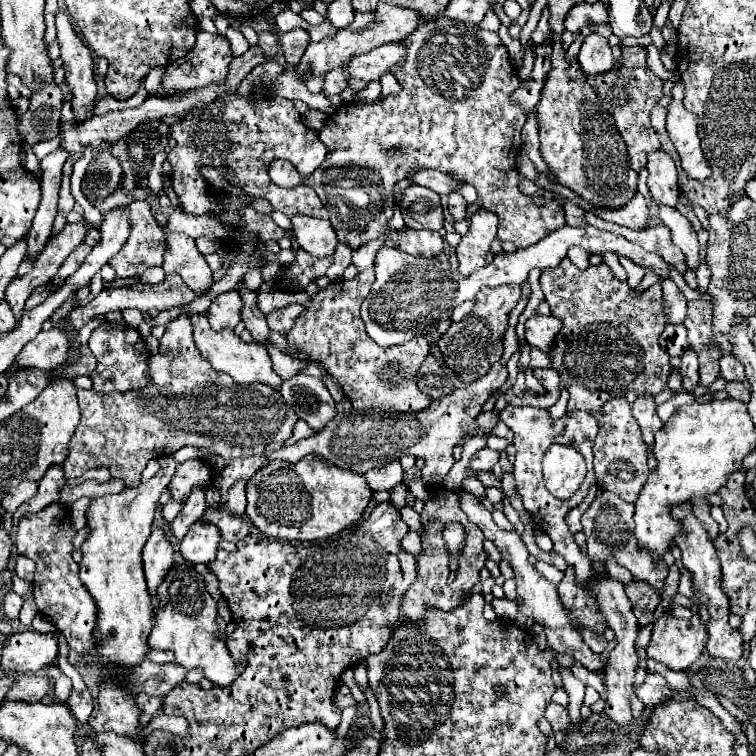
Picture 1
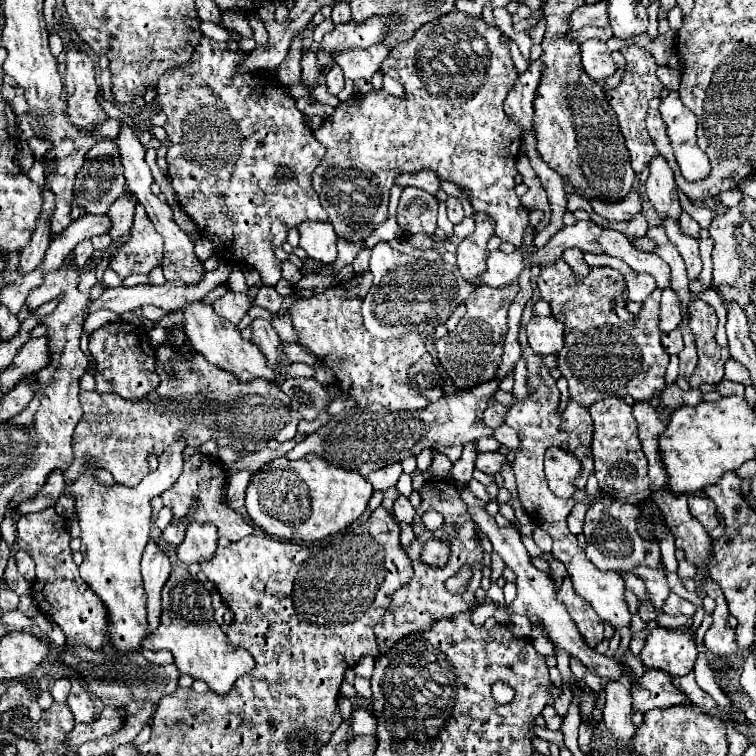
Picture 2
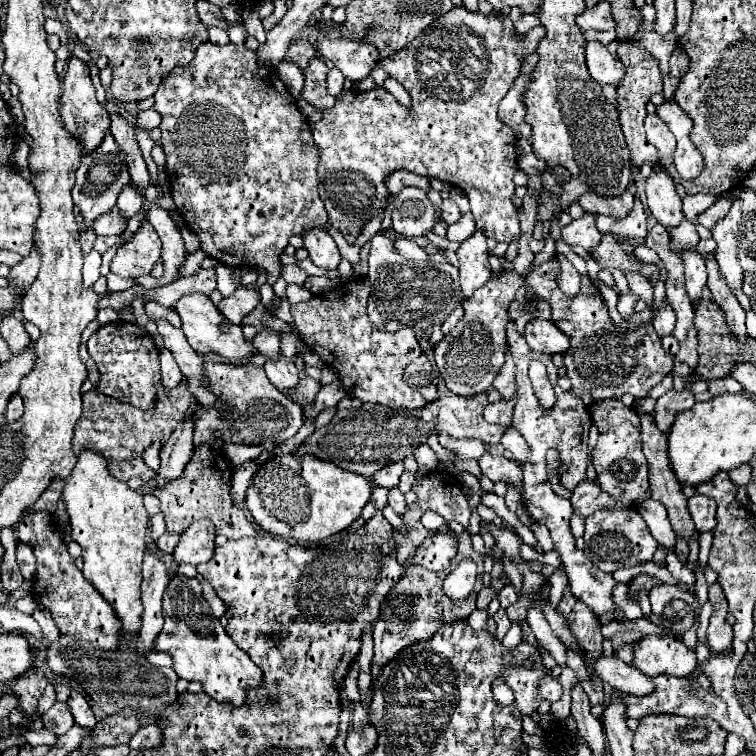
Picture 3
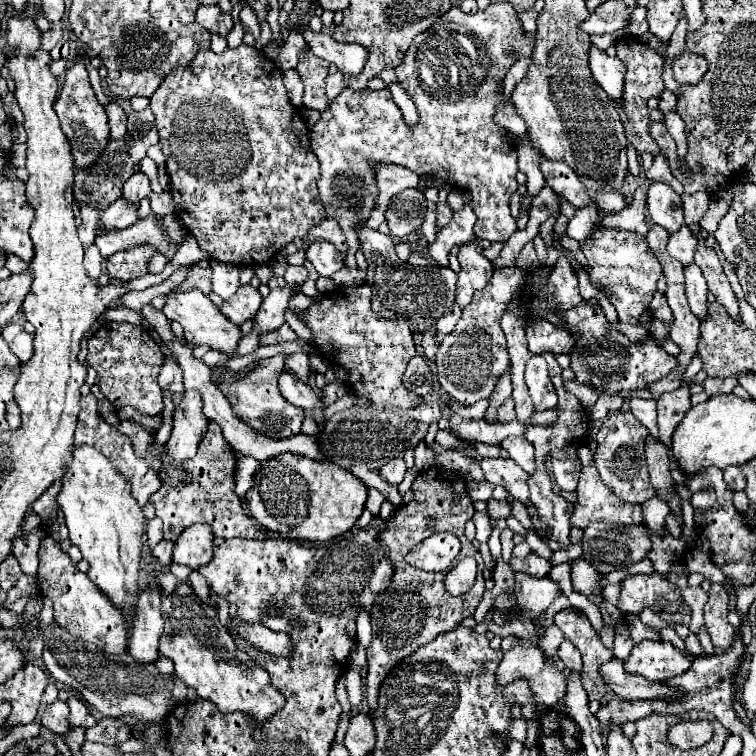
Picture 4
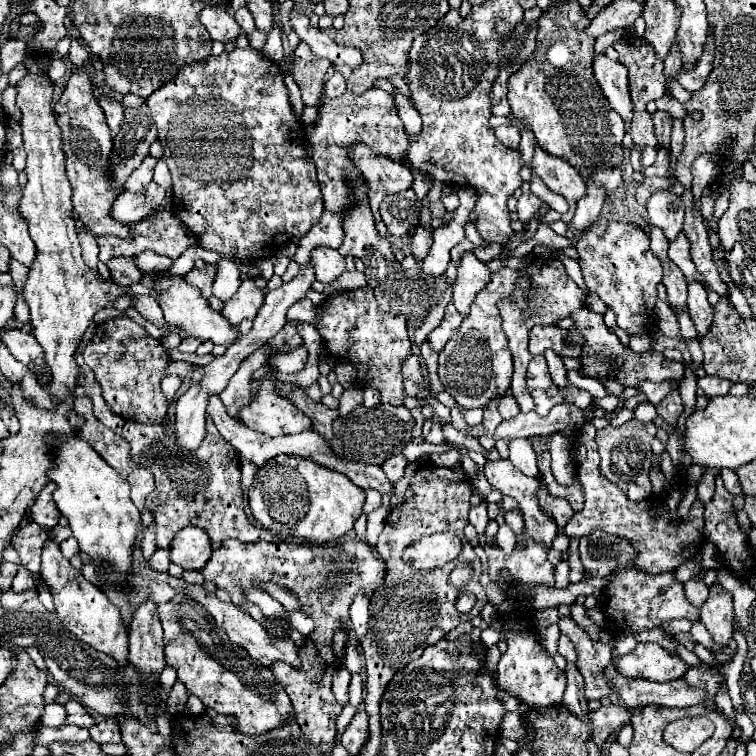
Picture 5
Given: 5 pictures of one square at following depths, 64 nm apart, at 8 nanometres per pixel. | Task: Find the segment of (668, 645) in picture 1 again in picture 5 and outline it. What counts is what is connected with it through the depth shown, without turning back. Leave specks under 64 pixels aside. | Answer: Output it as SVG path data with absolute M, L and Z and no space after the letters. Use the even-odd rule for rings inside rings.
M648 642L638 644L630 654L618 658L616 668L628 678L646 678L654 682L678 680L688 670L678 654Z

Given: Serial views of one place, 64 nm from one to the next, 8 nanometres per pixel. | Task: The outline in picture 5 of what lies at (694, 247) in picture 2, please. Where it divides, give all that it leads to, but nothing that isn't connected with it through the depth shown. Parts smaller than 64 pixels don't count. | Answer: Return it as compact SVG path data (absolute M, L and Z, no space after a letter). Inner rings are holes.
M700 280L688 282L688 310L690 310L690 316L696 324L698 338L702 338L708 332L708 326L712 324L714 310L706 300L706 286L700 284Z

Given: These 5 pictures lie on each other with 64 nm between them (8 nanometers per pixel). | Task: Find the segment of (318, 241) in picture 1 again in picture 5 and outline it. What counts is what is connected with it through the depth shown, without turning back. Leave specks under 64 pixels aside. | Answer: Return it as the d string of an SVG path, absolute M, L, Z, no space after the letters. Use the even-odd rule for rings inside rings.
M318 246L310 252L310 262L316 272L316 280L320 282L332 282L336 280L344 270L344 256L338 254L338 250L332 250L330 246Z

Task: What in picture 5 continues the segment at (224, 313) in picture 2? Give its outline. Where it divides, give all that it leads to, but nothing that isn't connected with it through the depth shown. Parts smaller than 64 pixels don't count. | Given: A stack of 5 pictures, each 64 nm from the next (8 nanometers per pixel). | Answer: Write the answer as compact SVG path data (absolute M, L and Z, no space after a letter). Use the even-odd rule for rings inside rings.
M248 278L242 282L238 292L226 302L222 314L228 318L230 324L238 326L242 320L254 318L258 308L262 306L262 302L264 302L264 292L260 288L256 288L252 278Z

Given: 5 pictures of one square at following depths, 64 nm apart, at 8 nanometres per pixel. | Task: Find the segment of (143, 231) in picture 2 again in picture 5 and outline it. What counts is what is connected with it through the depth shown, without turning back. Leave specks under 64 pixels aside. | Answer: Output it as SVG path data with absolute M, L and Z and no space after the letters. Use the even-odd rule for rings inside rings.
M120 256L120 258L112 258L108 264L108 270L112 274L112 280L120 286L130 286L134 282L138 282L142 278L142 270L136 266L134 258L126 258L126 256Z

